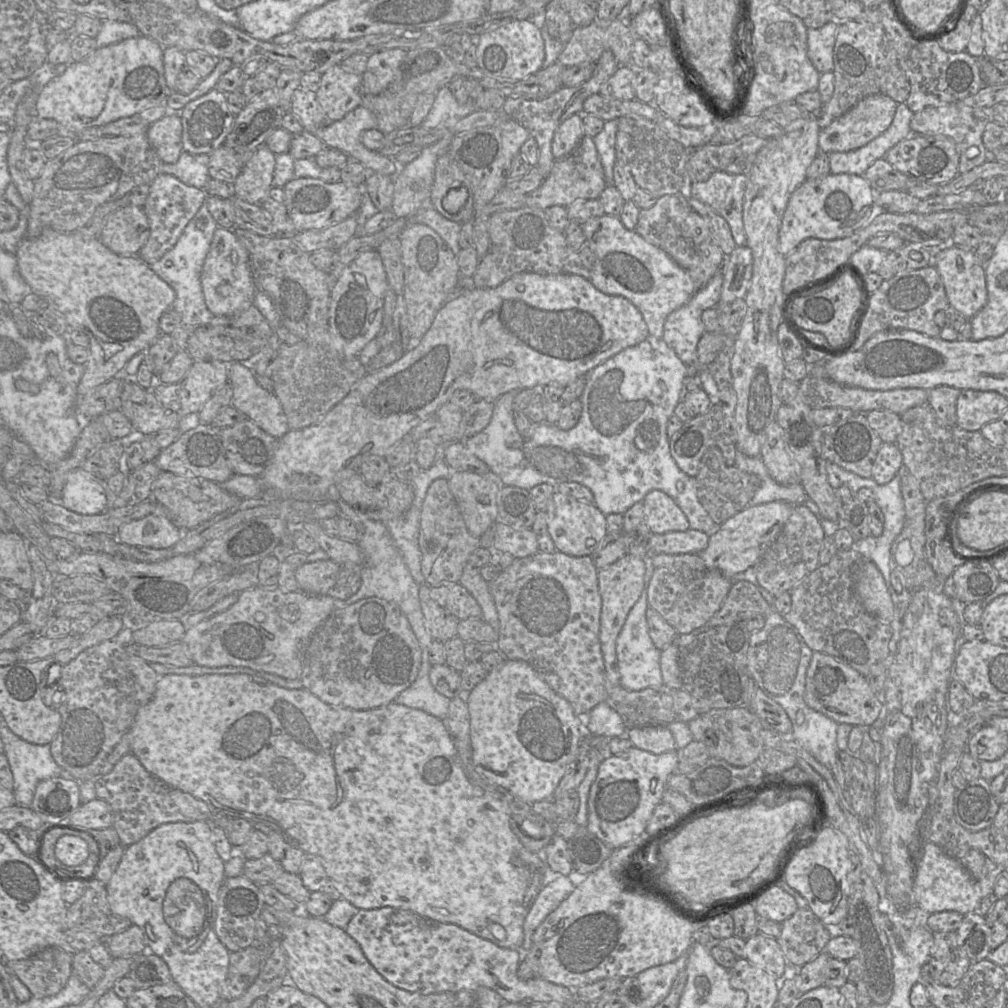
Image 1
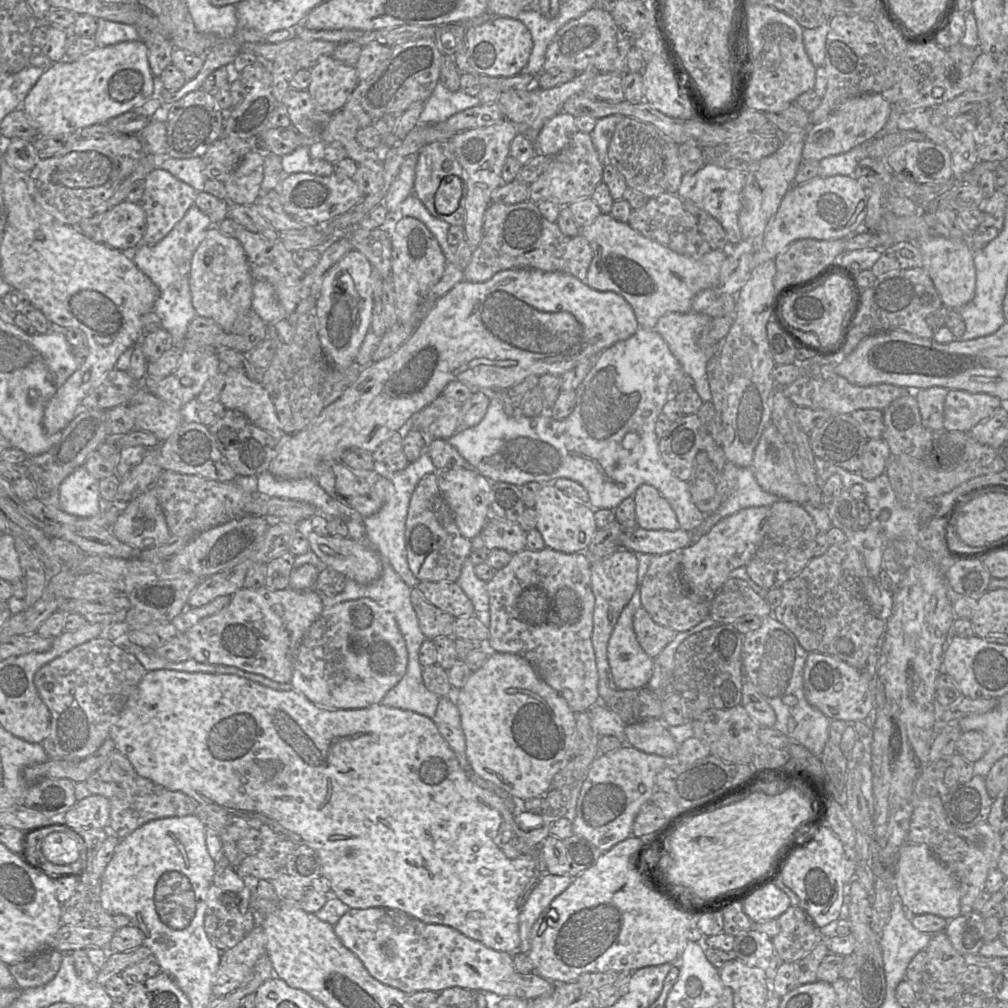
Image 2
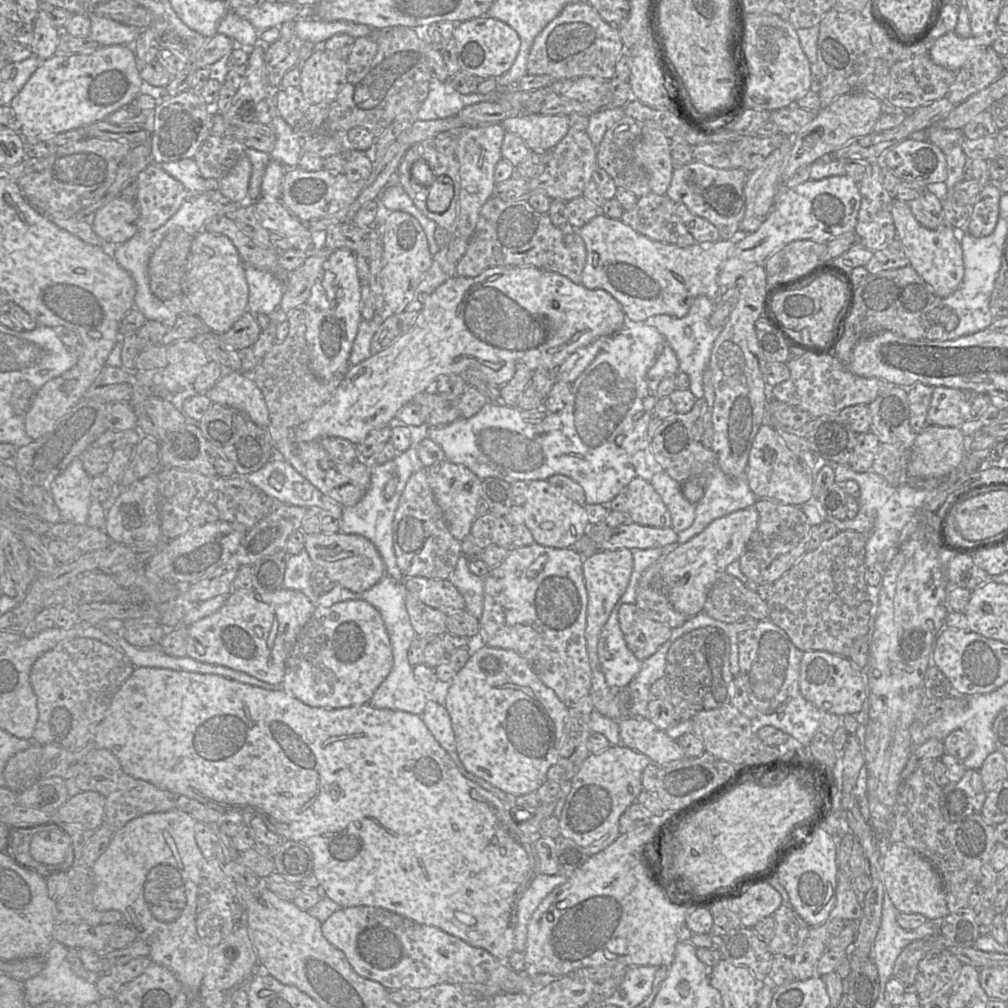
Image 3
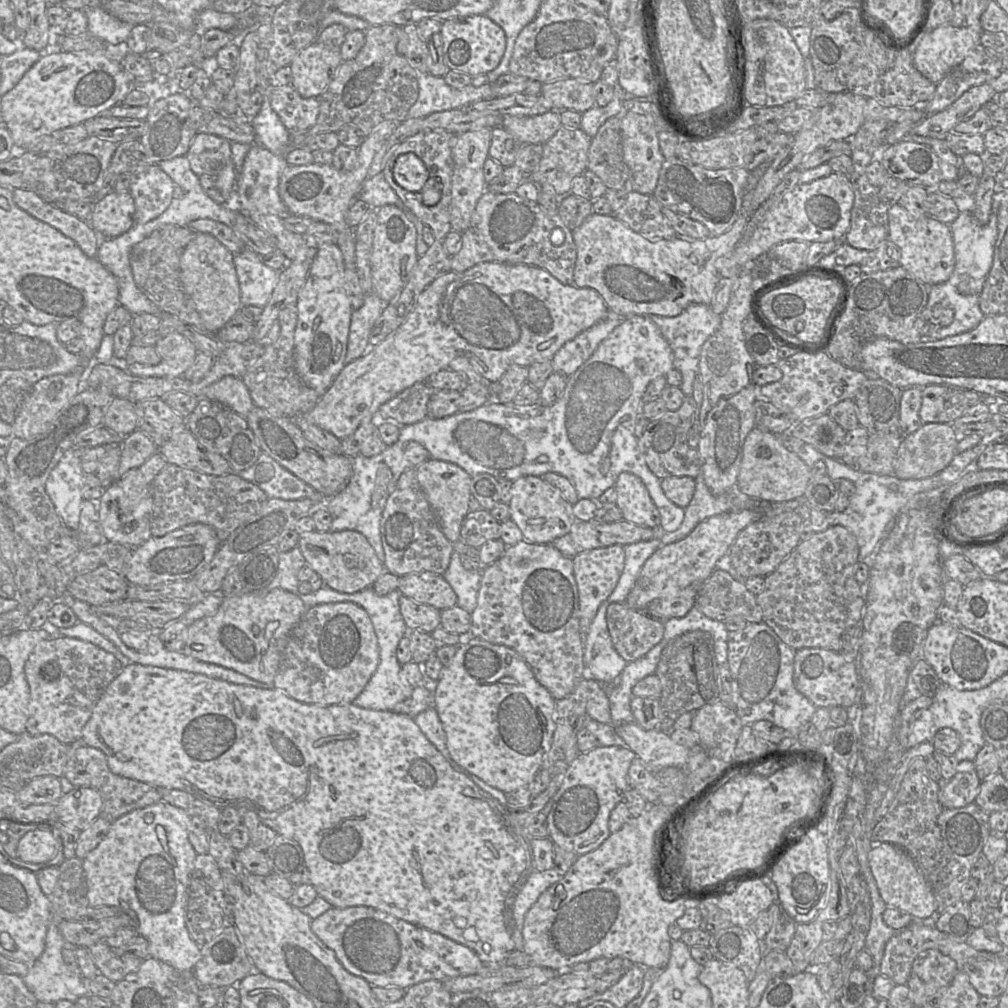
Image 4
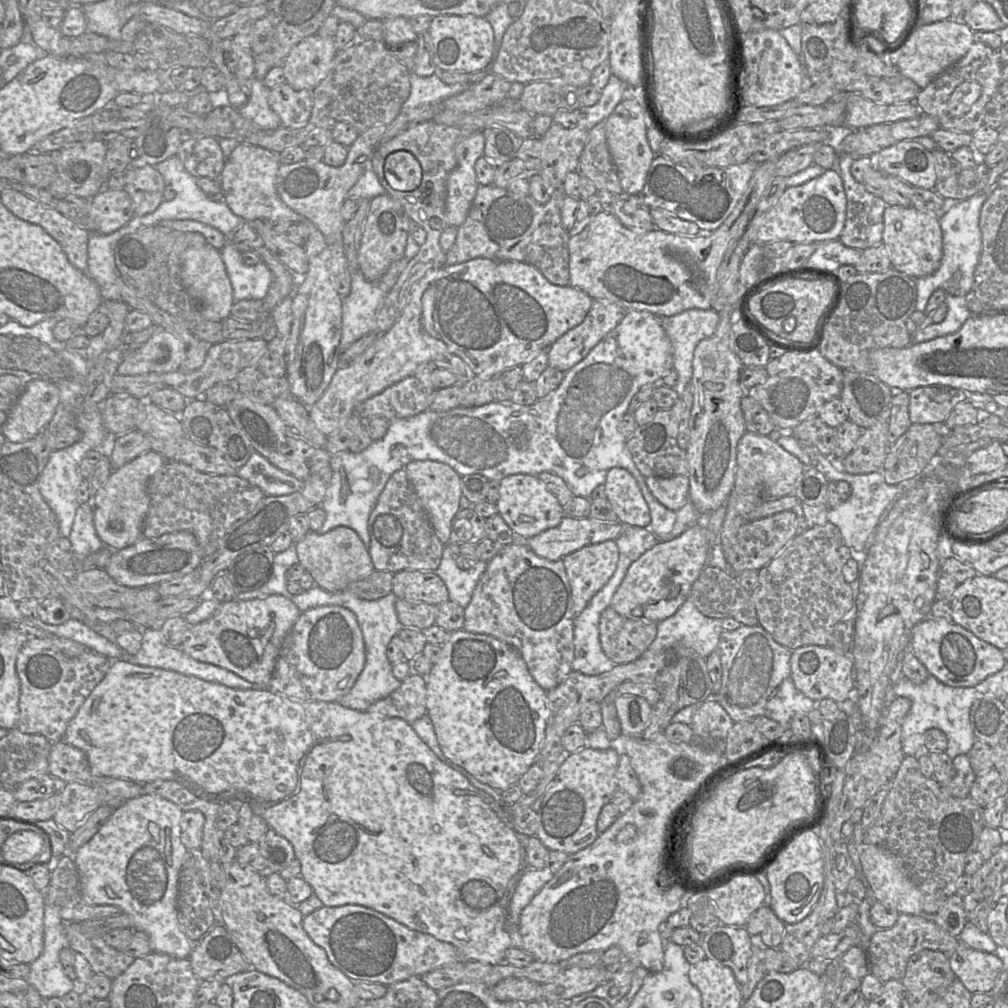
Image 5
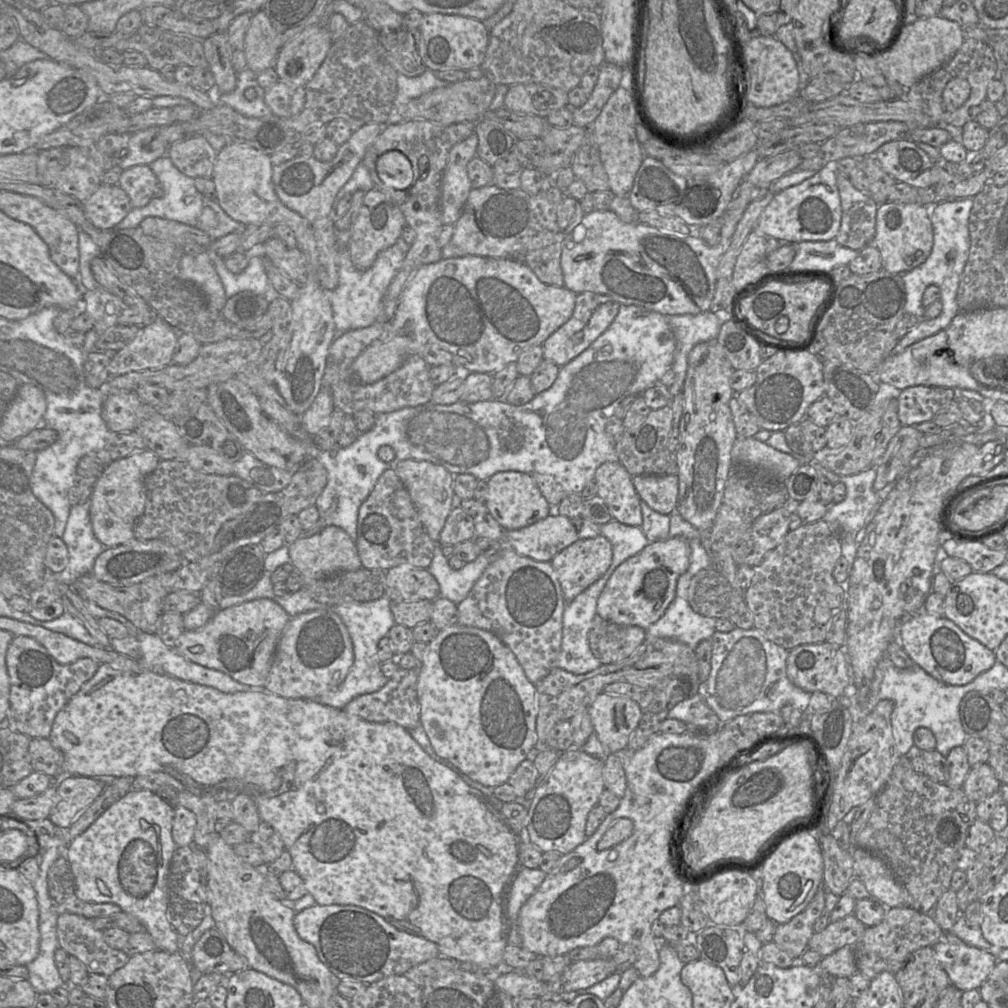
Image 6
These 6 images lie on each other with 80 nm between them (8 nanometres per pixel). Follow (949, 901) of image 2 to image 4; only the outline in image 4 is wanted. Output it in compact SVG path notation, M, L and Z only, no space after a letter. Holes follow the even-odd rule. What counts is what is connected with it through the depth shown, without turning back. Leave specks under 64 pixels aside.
M874 843L869 852L868 862L879 894L888 908L906 912L915 919L937 915L937 902L931 887L903 849L890 843Z

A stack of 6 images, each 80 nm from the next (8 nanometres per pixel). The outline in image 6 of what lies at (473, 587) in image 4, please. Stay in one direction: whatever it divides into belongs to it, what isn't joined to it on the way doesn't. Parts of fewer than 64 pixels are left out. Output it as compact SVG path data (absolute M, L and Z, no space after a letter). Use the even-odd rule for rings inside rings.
M436 545L434 556L428 571L435 577L440 586L440 596L456 605L462 602L497 555L478 556L458 570L452 569L448 558L442 553L442 546Z

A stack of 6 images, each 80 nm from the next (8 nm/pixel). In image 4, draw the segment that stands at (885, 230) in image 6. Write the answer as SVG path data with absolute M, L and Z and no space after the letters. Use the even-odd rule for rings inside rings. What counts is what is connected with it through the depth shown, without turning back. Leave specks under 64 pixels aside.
M892 203L888 209L888 230L888 240L900 252L900 267L930 286L950 279L954 271L955 254L949 225L930 217L915 219L898 203Z

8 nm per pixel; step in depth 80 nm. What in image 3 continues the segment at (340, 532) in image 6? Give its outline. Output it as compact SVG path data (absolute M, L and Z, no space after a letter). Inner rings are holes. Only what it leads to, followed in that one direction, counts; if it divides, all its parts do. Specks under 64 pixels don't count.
M305 534L304 550L315 567L321 569L331 581L355 593L370 589L386 575L385 564L377 548L370 540L358 534Z

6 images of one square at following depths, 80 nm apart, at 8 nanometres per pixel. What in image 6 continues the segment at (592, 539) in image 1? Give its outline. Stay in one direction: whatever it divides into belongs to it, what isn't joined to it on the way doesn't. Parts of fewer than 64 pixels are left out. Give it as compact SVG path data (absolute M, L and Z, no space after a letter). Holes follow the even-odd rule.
M518 471L498 472L485 481L483 498L490 515L505 529L516 530L548 517L552 508L529 473Z

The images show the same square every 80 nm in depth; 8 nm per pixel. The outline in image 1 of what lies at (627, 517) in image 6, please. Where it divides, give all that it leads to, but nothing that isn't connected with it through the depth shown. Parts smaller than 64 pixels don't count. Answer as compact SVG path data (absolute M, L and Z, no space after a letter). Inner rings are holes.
M650 491L642 503L645 520L652 533L662 534L689 529L689 522L683 511L663 491Z

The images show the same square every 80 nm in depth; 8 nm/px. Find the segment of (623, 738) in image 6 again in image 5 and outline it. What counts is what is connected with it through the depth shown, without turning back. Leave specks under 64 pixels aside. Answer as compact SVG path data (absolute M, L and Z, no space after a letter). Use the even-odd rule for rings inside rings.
M620 695L615 699L615 707L621 733L641 737L650 722L652 705L639 696Z

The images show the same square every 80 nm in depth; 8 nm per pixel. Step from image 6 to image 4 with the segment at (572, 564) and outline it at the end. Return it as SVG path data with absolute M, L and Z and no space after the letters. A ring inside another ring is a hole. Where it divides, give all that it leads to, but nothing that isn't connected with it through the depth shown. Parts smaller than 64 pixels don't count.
M615 544L581 552L572 558L579 594L580 634L584 643L590 625L600 607L615 590L625 566L624 546Z

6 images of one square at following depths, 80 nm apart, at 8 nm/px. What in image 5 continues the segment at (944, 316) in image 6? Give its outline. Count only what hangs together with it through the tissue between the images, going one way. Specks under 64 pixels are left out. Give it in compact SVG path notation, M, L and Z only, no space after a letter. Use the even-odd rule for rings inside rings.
M979 193L973 197L961 200L952 205L940 218L942 231L943 257L940 267L931 275L913 278L917 288L916 311L924 312L932 293L938 289L945 292L947 314L940 323L933 323L926 318L924 325L920 325L912 335L912 343L921 343L938 337L957 332L972 316L967 308L965 296L971 290L974 281L974 272L980 259L982 250L982 235L979 227L979 216L987 194Z

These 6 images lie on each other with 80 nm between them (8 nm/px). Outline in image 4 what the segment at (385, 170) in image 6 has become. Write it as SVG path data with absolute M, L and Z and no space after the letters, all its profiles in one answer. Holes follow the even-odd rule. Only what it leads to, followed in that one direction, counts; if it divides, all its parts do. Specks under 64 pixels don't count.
M405 153L397 157L393 175L398 185L410 192L421 191L429 178L424 162L414 153Z

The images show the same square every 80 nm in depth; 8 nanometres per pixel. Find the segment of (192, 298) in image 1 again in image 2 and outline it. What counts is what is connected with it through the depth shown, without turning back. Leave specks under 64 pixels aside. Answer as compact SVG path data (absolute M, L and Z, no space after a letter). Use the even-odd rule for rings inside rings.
M194 204L158 244L154 246L140 244L133 250L123 251L159 288L160 296L155 301L152 312L159 316L162 327L170 333L175 347L183 346L188 325L197 316L189 285L191 261L211 226L213 224L208 215Z

